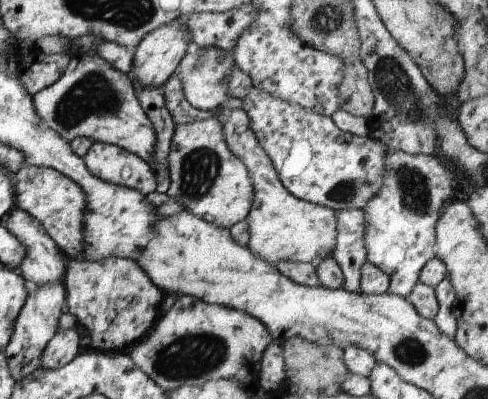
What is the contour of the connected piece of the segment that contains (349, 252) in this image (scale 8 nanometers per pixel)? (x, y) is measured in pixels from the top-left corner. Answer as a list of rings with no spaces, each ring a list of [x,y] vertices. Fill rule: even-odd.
[[[342,209],[335,211],[337,245],[332,254],[341,266],[347,291],[360,292],[362,265],[367,261],[367,252],[363,243],[365,214],[360,209]]]

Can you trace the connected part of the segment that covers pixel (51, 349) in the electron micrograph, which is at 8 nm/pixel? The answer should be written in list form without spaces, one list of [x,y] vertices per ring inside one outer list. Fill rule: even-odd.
[[[76,328],[57,332],[43,350],[40,368],[54,370],[74,360],[83,350],[78,343],[79,338]]]

